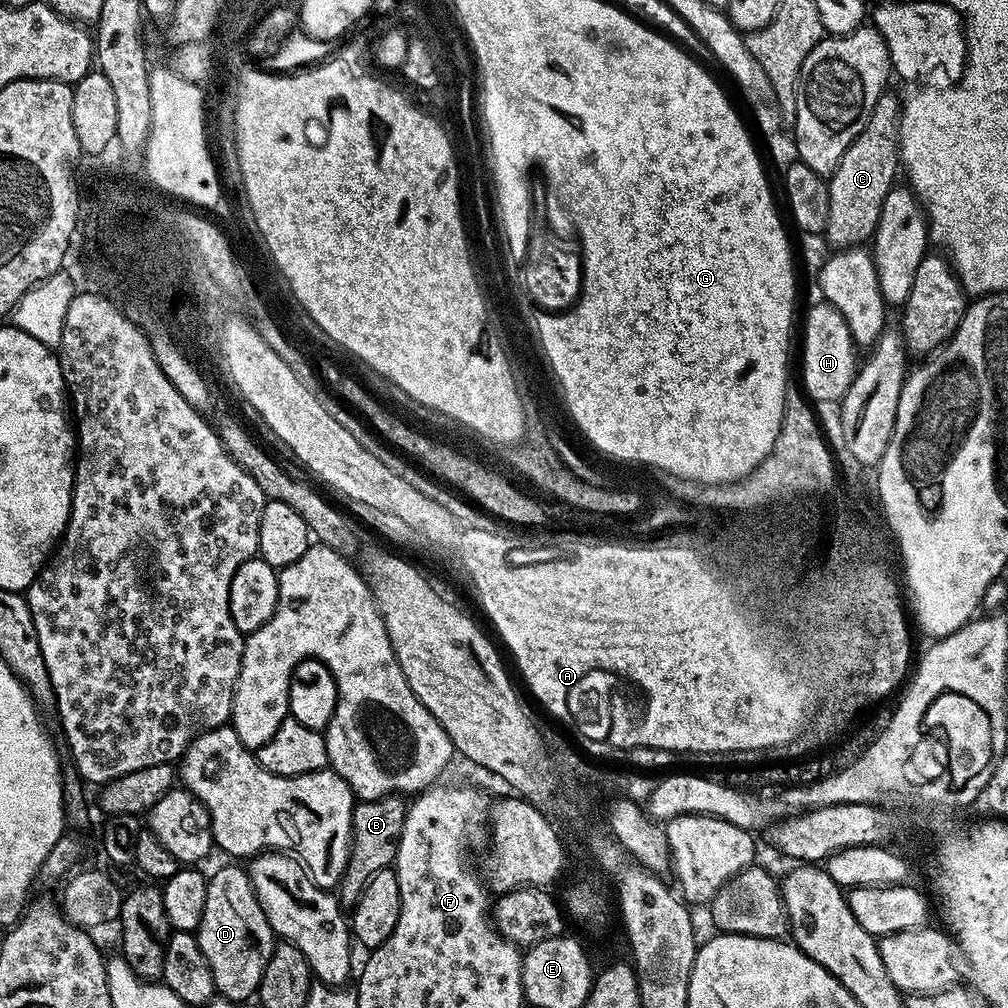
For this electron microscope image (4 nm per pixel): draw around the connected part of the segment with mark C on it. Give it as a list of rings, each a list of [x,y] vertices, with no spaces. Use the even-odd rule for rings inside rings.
[[[891,94],[880,96],[862,134],[858,134],[858,138],[850,142],[846,154],[842,154],[840,165],[828,180],[830,212],[823,235],[828,236],[833,249],[847,250],[863,245],[876,234],[878,218],[882,214],[882,202],[897,183],[898,119],[901,107],[901,101],[896,101]]]

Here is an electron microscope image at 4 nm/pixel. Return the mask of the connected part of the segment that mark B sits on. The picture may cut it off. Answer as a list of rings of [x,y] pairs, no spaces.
[[[399,794],[377,800],[360,800],[357,803],[352,811],[352,846],[348,851],[348,865],[338,885],[338,900],[341,905],[355,904],[366,882],[370,882],[370,878],[378,874],[378,870],[389,867],[395,861],[407,813],[408,804],[405,797]]]

